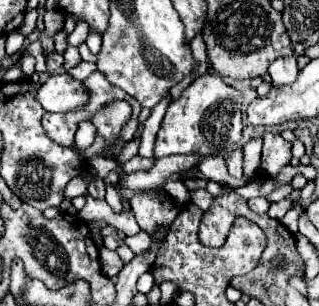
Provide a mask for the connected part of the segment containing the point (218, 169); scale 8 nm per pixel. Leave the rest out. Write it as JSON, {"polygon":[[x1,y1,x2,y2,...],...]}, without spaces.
{"polygon":[[209,155,203,159,203,163,199,165,201,173,205,179,209,181,217,181,217,183,225,183,229,187,241,187,241,185,247,185,251,179,247,177,241,177,241,179,235,179,229,175,227,171,227,165,225,165,225,159,223,157,215,157,215,155]]}

